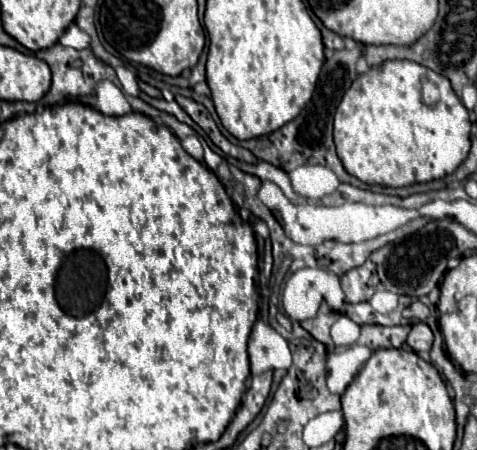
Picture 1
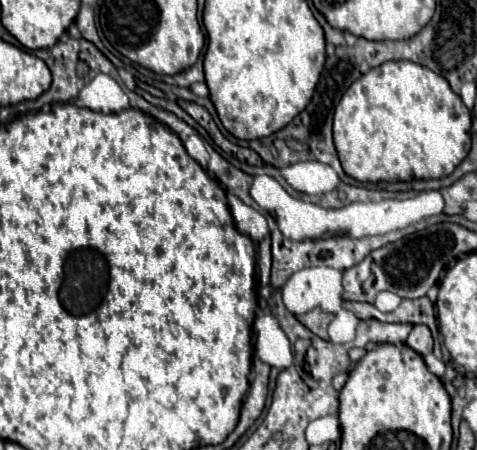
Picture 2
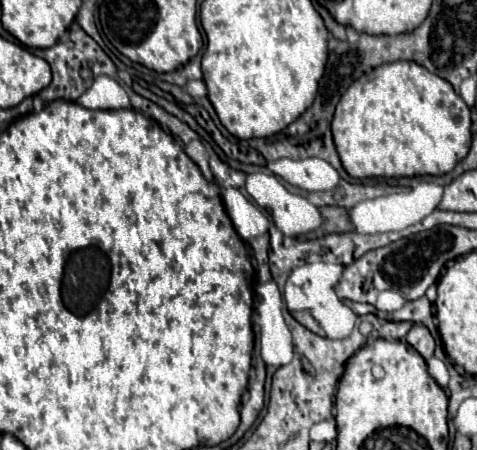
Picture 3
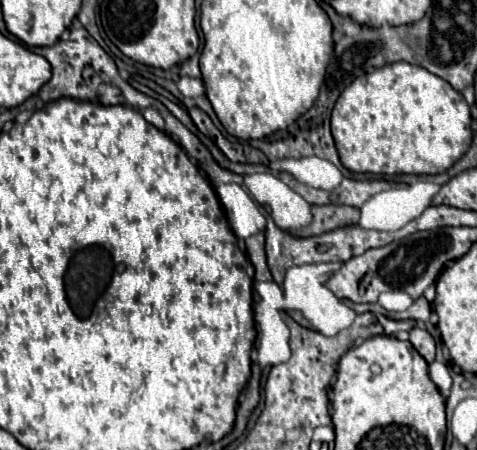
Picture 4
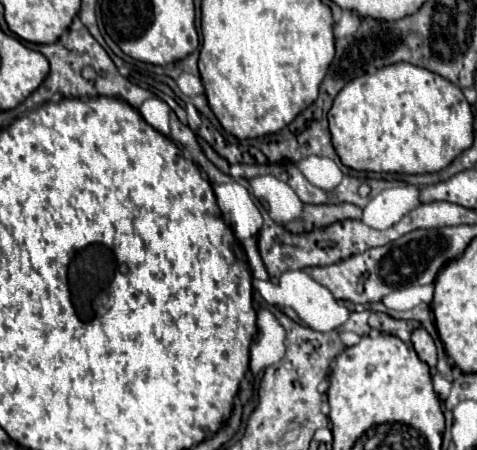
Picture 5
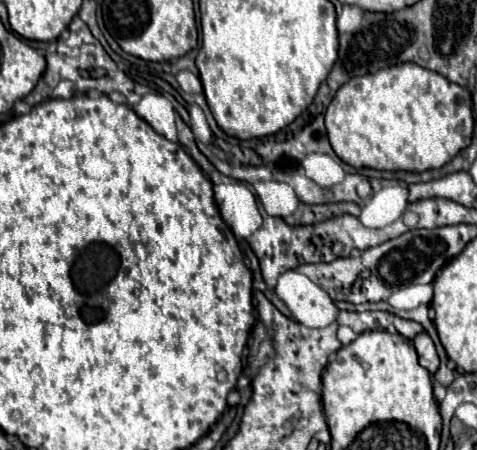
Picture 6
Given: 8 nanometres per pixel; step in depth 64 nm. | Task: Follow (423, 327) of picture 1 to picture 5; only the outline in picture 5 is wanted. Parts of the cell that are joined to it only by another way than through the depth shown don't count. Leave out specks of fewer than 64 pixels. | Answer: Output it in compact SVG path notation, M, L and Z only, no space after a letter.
M418 328L416 332L412 332L412 338L410 338L418 358L422 362L426 362L430 368L436 366L436 346L434 346L434 340L430 338L430 334L424 330L424 328Z

